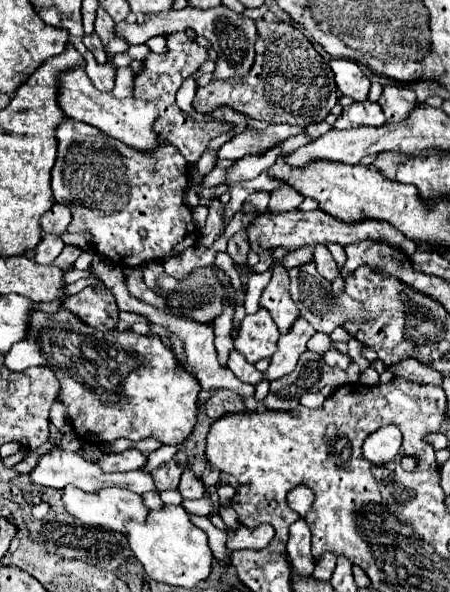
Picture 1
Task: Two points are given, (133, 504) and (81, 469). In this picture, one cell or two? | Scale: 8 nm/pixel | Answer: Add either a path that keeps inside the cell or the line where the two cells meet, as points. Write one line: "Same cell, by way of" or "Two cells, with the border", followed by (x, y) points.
Two cells, with the border (62, 490), (62, 488), (68, 486), (75, 486), (81, 491), (93, 494), (109, 487), (120, 487), (134, 491), (137, 495), (142, 495)

